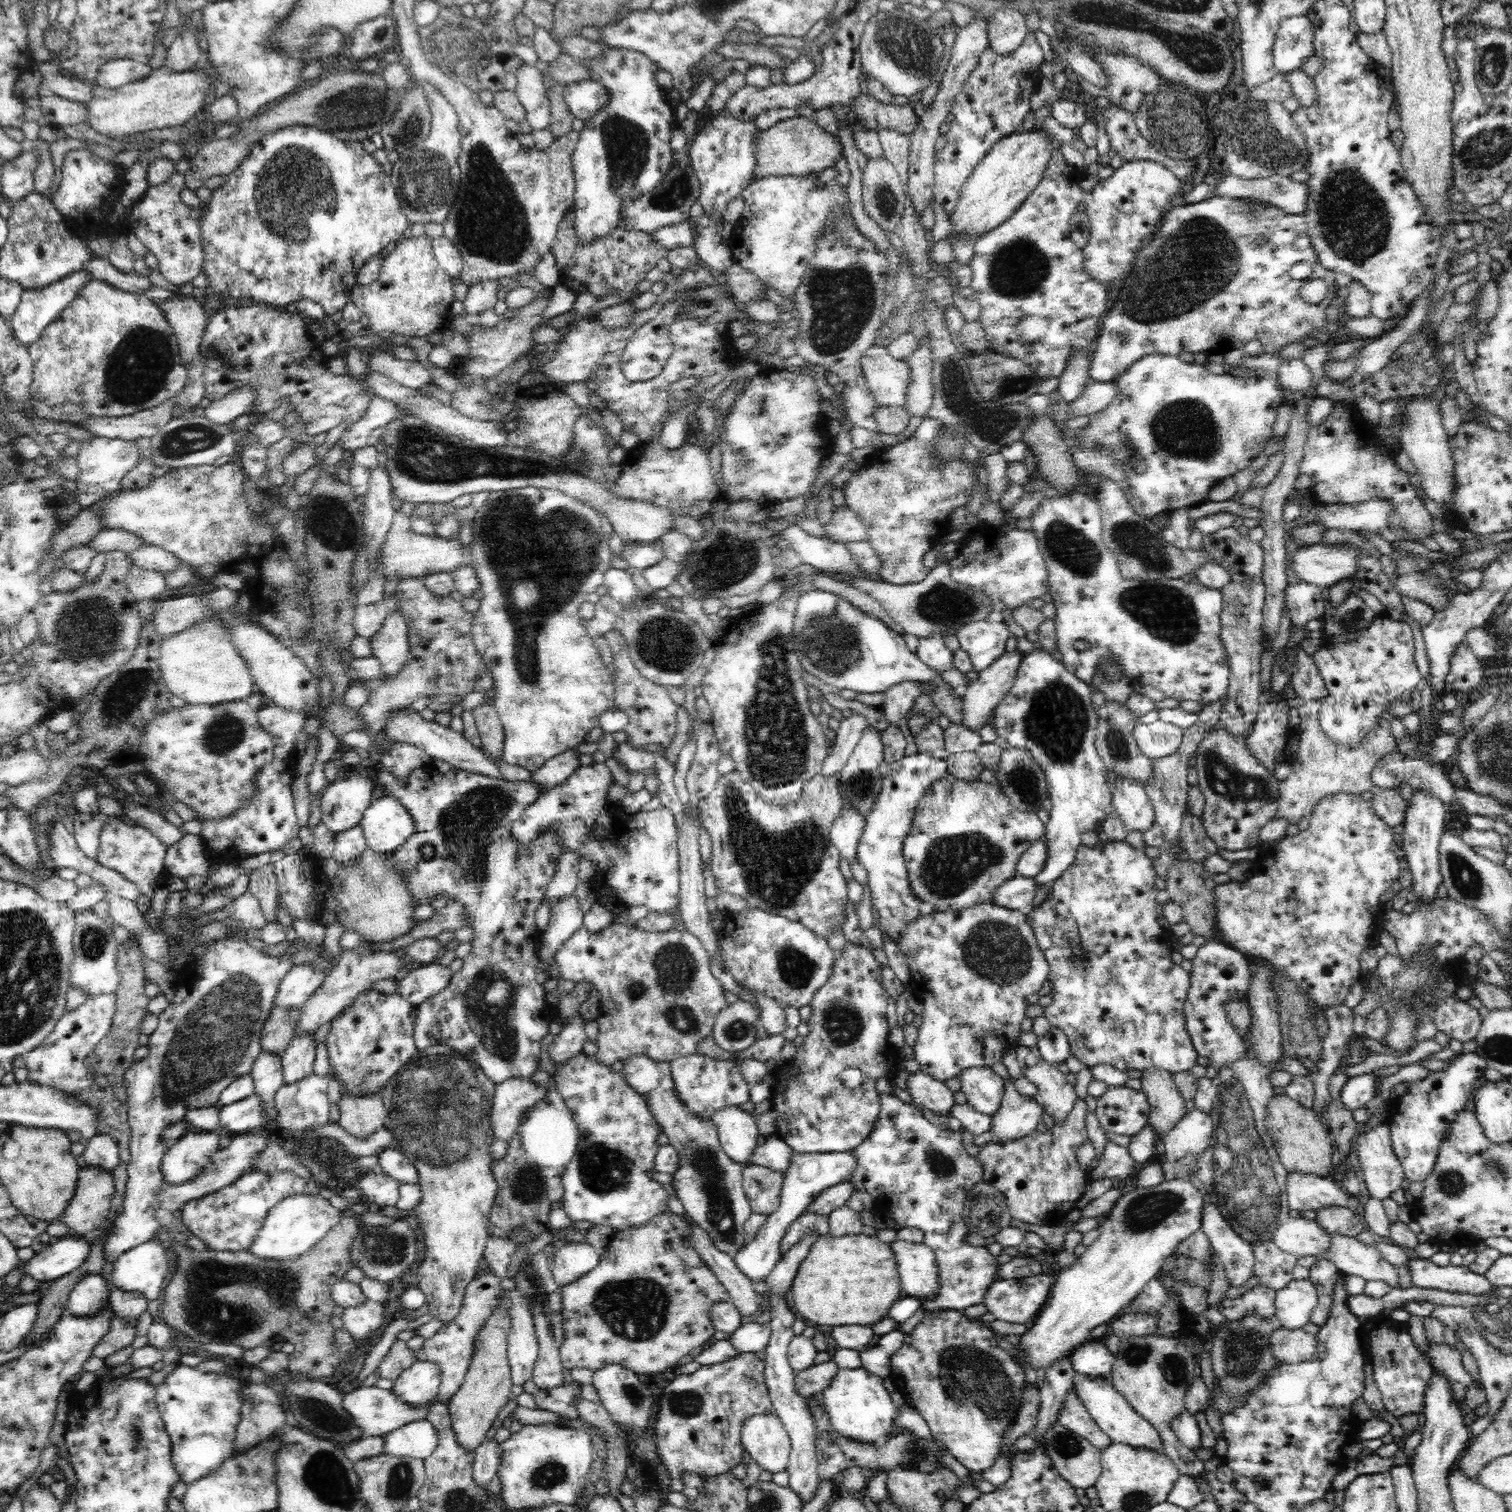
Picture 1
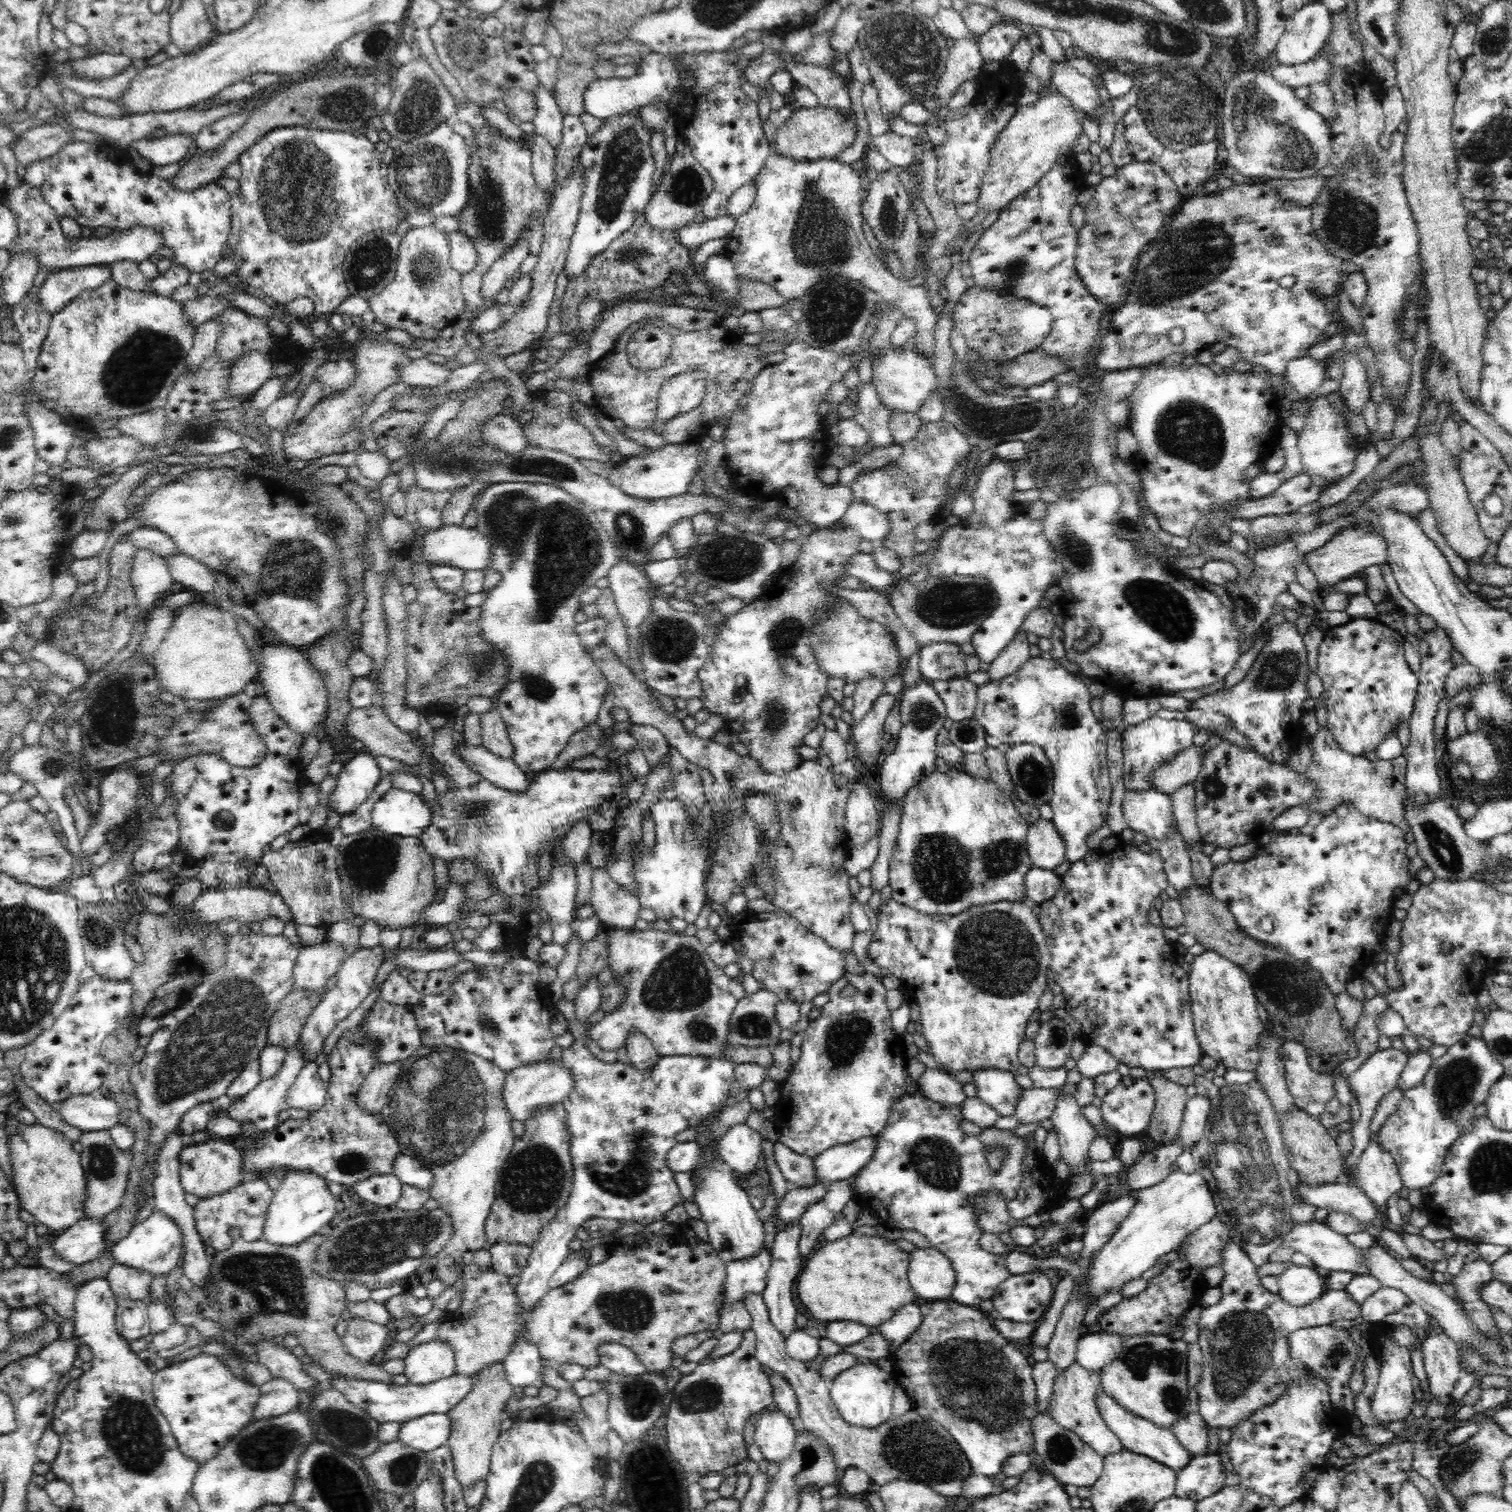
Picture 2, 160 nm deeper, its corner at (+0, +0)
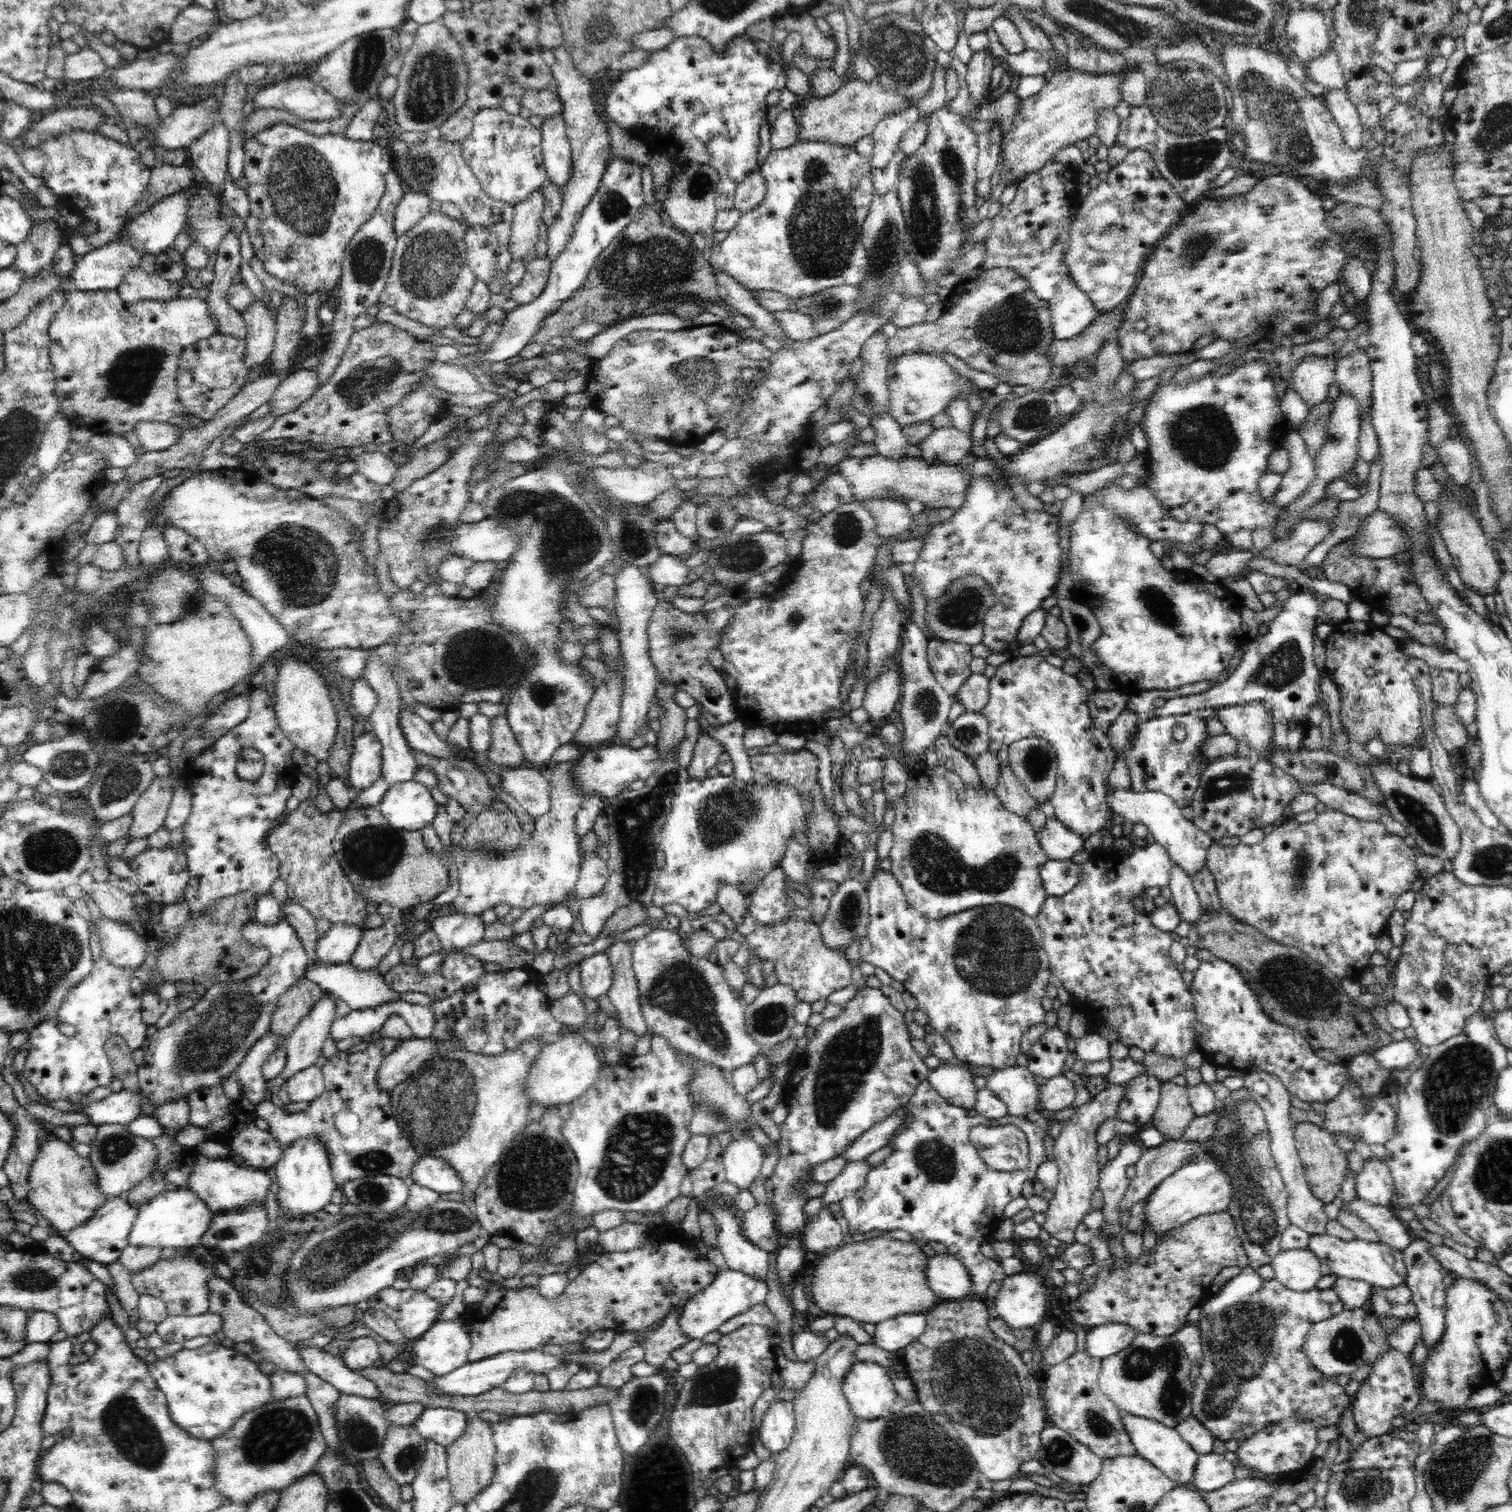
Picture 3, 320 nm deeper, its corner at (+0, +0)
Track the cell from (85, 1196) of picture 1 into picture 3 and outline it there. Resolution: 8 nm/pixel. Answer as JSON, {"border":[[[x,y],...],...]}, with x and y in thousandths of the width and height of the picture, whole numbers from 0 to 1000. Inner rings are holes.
{"border":[[[83,743],[66,744],[64,745],[63,753],[60,758],[60,763],[58,767],[63,773],[65,784],[70,794],[85,789],[94,779],[102,775],[102,771],[104,768],[104,759],[102,757],[102,755],[85,749]]]}

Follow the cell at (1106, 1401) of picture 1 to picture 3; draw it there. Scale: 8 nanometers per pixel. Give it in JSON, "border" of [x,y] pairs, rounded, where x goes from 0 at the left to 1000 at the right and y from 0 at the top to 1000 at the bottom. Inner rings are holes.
{"border":[[[743,935],[743,942],[747,948],[748,954],[751,958],[752,962],[759,966],[765,972],[767,972],[772,978],[784,983],[789,979],[790,972],[792,968],[792,962],[775,944],[765,941],[765,939],[757,938]]]}

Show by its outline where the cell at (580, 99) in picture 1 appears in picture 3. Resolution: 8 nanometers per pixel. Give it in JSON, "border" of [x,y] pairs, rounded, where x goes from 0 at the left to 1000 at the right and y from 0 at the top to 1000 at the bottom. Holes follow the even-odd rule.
{"border":[[[492,21],[485,24],[479,34],[474,34],[471,29],[463,24],[446,25],[442,30],[433,34],[429,40],[420,45],[413,47],[401,61],[400,73],[405,80],[413,86],[425,91],[431,102],[440,102],[445,107],[439,123],[446,120],[447,115],[454,108],[468,109],[476,116],[473,127],[475,140],[485,138],[486,126],[489,122],[500,112],[503,84],[507,77],[507,63],[520,58],[520,47],[516,42],[503,37],[499,26]]]}

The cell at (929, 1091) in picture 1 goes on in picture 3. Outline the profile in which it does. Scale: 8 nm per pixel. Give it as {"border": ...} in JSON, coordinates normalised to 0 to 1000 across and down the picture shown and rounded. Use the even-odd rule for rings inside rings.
{"border":[[[622,704],[616,708],[613,715],[628,730],[635,733],[644,733],[647,721],[643,709],[637,704]]]}

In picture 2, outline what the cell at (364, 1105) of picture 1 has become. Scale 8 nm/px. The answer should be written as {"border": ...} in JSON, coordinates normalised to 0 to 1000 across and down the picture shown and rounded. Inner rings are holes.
{"border":[[[267,702],[249,705],[243,710],[235,725],[235,731],[243,736],[251,736],[257,729],[258,721],[265,712]]]}

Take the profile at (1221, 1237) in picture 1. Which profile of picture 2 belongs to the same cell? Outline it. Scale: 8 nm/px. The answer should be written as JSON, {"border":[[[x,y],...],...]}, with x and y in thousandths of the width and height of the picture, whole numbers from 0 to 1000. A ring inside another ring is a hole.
{"border":[[[812,820],[808,827],[810,844],[807,849],[807,861],[795,865],[792,874],[792,888],[796,894],[796,907],[791,919],[793,927],[791,933],[801,944],[815,944],[823,941],[828,935],[835,931],[844,928],[844,926],[852,919],[854,914],[866,911],[868,908],[862,902],[855,899],[853,896],[852,884],[861,878],[880,876],[884,873],[896,873],[899,870],[900,863],[890,853],[878,853],[868,861],[858,864],[853,863],[847,858],[847,855],[839,854],[836,847],[831,842],[831,837],[816,821]]]}

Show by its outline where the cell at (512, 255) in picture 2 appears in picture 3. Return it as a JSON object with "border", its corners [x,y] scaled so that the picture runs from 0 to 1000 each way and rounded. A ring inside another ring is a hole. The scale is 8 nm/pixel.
{"border":[[[358,123],[354,124],[345,134],[339,136],[341,141],[338,148],[337,167],[339,173],[348,172],[356,160],[356,152],[360,147],[360,126]]]}

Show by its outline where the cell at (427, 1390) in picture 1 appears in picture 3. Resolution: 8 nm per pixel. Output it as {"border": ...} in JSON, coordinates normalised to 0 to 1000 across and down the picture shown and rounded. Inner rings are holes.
{"border":[[[303,871],[289,873],[279,884],[272,887],[271,895],[274,903],[280,903],[288,910],[294,910],[310,901],[311,890],[311,879],[306,871]]]}

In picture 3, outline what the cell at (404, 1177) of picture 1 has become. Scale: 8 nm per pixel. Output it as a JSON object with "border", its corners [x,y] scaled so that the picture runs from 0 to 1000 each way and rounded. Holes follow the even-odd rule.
{"border":[[[280,764],[276,766],[270,778],[272,782],[291,790],[306,788],[307,786],[307,781],[303,777],[303,774],[294,767],[289,767],[287,765]]]}

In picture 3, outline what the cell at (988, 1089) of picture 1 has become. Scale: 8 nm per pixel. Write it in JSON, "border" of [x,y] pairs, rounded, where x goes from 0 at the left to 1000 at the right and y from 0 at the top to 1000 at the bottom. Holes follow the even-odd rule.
{"border":[[[669,705],[655,710],[652,719],[665,731],[667,737],[675,740],[681,735],[688,736],[688,718],[677,705]]]}

